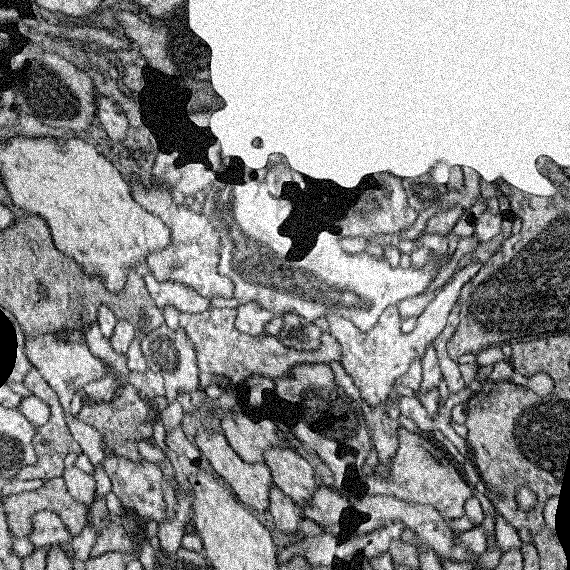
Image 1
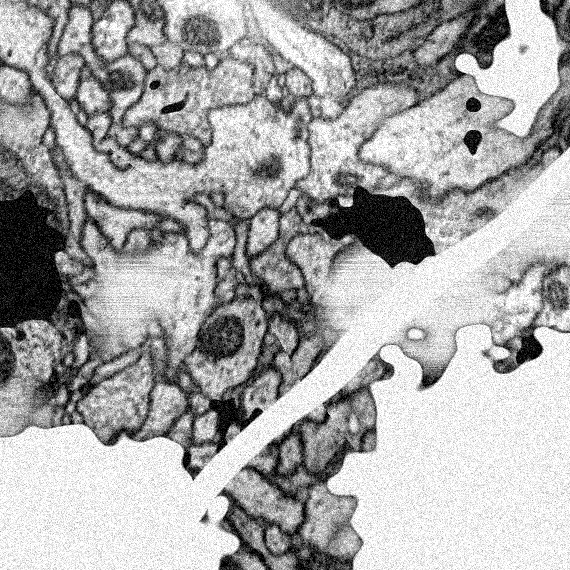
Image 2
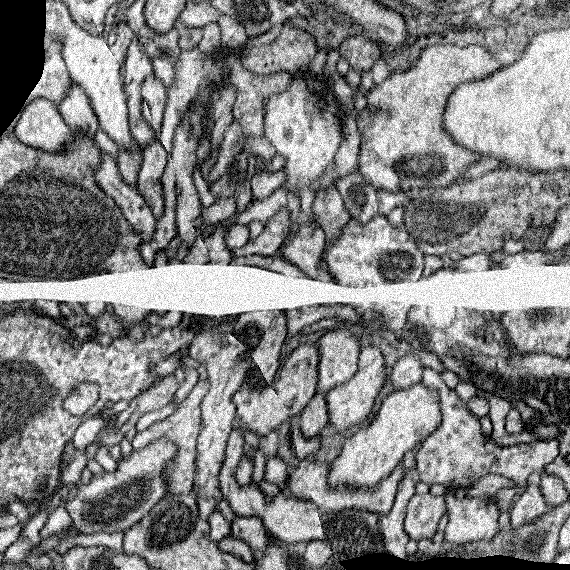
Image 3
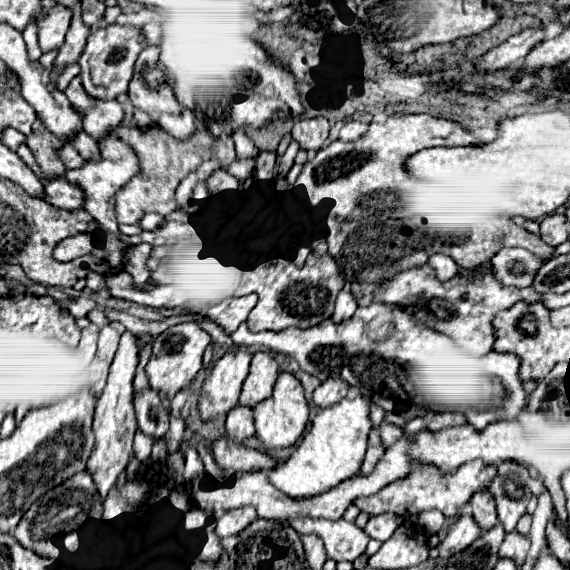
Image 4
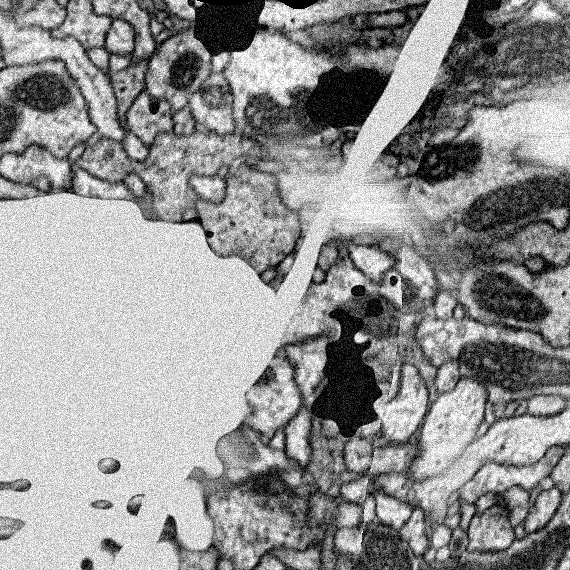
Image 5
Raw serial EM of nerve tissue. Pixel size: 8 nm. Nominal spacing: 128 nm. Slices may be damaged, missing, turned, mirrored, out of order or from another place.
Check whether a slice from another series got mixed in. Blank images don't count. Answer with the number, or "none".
none

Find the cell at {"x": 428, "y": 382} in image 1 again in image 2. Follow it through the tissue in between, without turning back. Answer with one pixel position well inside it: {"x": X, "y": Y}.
{"x": 95, "y": 245}

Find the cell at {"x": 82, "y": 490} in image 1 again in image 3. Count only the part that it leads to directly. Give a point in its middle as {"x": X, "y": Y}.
{"x": 515, "y": 426}

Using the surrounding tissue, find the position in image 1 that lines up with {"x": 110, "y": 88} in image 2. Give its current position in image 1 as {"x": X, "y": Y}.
{"x": 441, "y": 204}

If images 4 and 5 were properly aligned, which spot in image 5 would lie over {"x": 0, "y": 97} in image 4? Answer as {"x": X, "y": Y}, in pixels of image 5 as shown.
{"x": 63, "y": 114}

